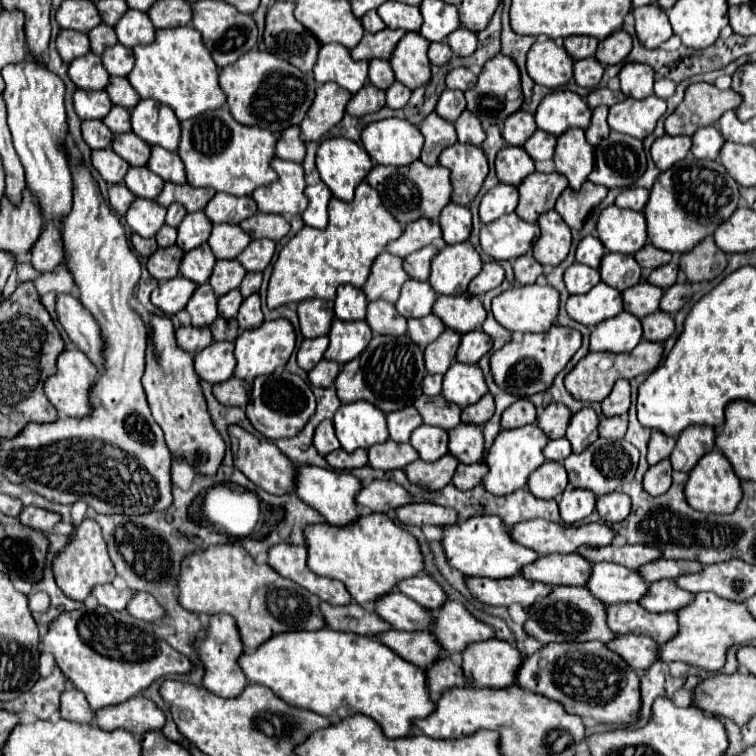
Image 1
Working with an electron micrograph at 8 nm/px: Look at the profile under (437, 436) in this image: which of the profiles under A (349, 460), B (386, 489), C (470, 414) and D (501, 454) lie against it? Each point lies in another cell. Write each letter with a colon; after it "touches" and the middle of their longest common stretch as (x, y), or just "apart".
A: apart
B: apart
C: apart
D: apart

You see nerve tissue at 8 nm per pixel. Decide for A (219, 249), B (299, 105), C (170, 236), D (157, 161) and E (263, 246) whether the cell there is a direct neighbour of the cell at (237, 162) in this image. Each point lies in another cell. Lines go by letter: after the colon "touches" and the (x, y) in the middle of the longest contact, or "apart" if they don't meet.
A: apart
B: touches (249, 125)
C: apart
D: touches (183, 165)
E: apart

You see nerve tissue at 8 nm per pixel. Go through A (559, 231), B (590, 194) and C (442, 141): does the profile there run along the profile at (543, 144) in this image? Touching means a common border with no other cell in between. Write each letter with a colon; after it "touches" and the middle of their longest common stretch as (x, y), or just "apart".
A: apart
B: apart
C: apart

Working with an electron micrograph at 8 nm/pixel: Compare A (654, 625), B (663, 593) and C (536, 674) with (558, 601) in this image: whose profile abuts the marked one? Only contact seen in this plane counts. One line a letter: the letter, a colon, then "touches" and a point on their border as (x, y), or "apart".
A: touches (607, 623)
B: apart
C: touches (577, 641)

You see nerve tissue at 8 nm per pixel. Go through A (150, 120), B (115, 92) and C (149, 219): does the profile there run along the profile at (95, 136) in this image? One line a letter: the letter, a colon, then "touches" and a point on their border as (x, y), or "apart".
A: apart
B: apart
C: apart

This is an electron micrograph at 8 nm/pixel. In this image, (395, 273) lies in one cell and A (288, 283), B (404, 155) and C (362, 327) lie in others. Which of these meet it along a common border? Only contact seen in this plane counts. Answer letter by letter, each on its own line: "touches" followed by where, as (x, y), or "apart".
A: touches (371, 267)
B: apart
C: apart

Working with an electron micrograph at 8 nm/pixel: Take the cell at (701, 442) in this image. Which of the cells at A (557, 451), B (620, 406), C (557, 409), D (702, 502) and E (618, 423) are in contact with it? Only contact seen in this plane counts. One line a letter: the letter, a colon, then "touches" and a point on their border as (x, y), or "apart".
A: apart
B: apart
C: apart
D: touches (700, 458)
E: apart

